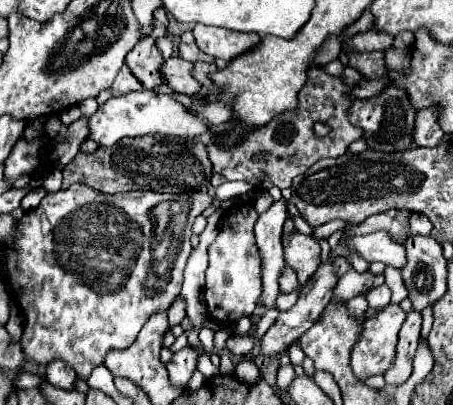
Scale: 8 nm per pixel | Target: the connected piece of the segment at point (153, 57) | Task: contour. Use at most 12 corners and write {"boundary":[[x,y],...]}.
{"boundary":[[150,36],[139,40],[126,66],[146,90],[162,84],[164,58]]}

